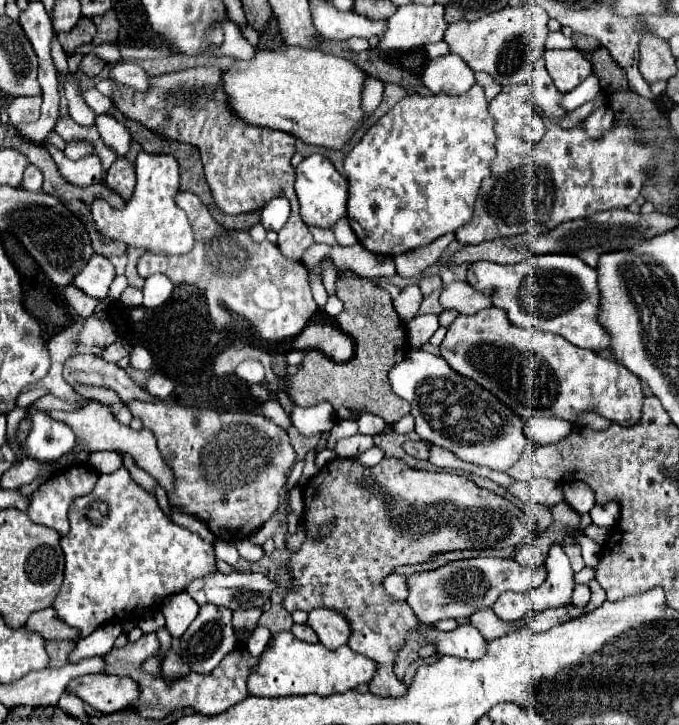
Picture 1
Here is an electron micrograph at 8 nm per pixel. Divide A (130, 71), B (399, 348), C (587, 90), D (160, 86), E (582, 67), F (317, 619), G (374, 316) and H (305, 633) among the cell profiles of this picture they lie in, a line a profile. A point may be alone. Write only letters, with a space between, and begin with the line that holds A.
A
B G
C
D
E
F
H

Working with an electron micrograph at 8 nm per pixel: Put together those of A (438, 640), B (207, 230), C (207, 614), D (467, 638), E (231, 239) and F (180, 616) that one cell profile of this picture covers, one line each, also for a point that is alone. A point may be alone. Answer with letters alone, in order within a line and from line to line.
A D
B E
C
F

